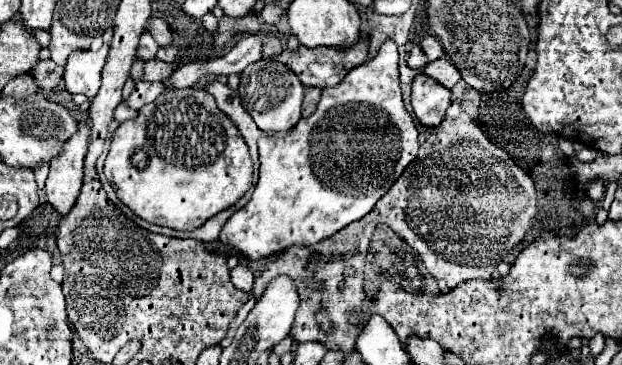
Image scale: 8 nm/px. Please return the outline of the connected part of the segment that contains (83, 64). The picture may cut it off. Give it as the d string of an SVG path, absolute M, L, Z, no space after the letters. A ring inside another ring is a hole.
M105 44L101 50L91 52L73 52L65 66L65 88L71 94L85 94L87 98L93 98L101 86L101 70L107 60L109 46Z

